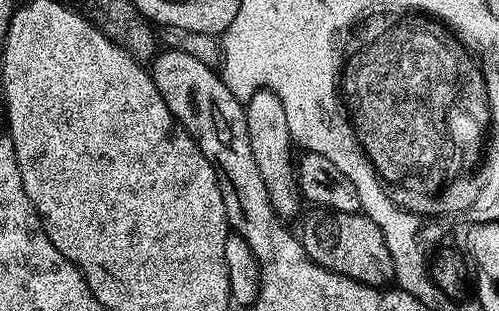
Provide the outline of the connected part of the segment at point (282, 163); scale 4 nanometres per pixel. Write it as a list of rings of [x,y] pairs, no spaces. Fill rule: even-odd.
[[[265,89],[252,93],[252,97],[244,105],[246,108],[246,124],[248,125],[248,145],[252,147],[252,158],[256,161],[256,169],[260,169],[260,178],[264,181],[264,189],[268,191],[268,201],[272,201],[272,209],[283,221],[299,218],[298,210],[304,207],[302,193],[298,189],[296,163],[290,160],[292,140],[288,129],[288,117],[284,114],[284,105],[280,105],[280,97]]]

